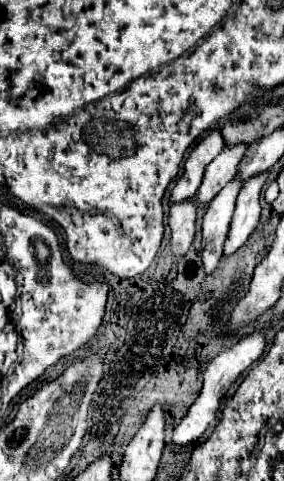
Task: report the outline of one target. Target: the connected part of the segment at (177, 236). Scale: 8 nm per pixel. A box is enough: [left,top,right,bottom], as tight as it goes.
[170,200,196,256]

